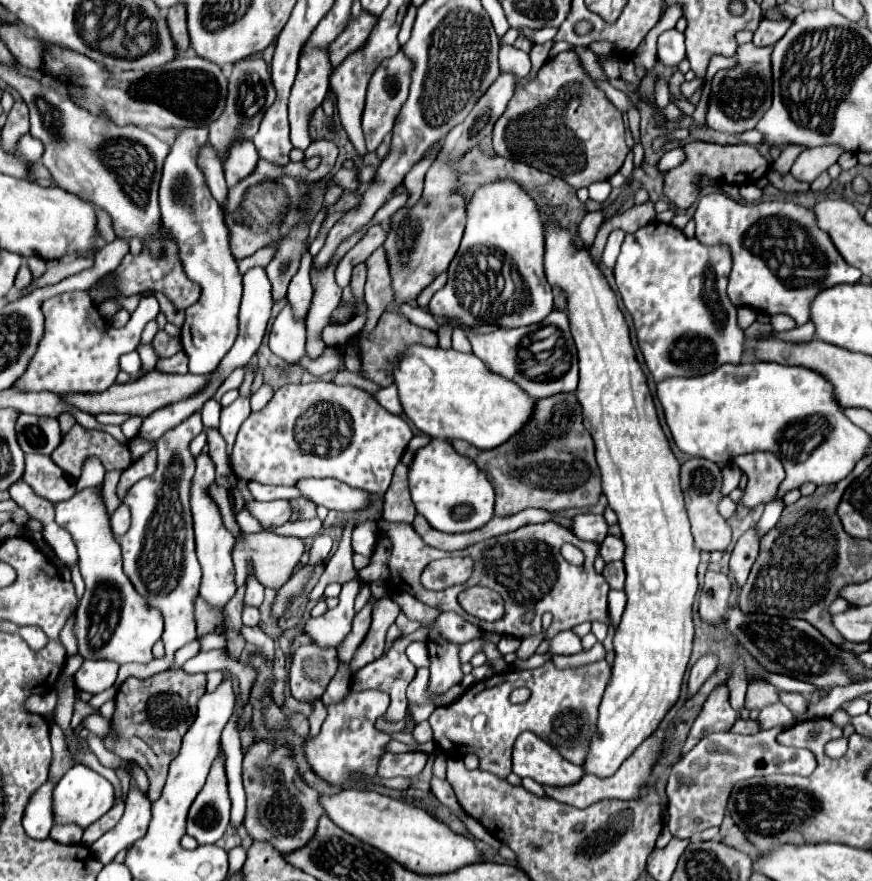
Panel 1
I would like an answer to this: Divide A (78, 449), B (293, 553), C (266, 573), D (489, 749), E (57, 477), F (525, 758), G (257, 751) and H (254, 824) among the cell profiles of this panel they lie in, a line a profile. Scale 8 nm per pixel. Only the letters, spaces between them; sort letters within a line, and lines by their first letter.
A
B C
D
E
F
G H

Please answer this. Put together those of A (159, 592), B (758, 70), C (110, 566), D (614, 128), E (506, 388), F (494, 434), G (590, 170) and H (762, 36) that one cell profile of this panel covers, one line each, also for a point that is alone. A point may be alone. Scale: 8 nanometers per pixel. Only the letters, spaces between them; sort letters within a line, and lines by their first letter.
A
B
C
D G
E F
H

